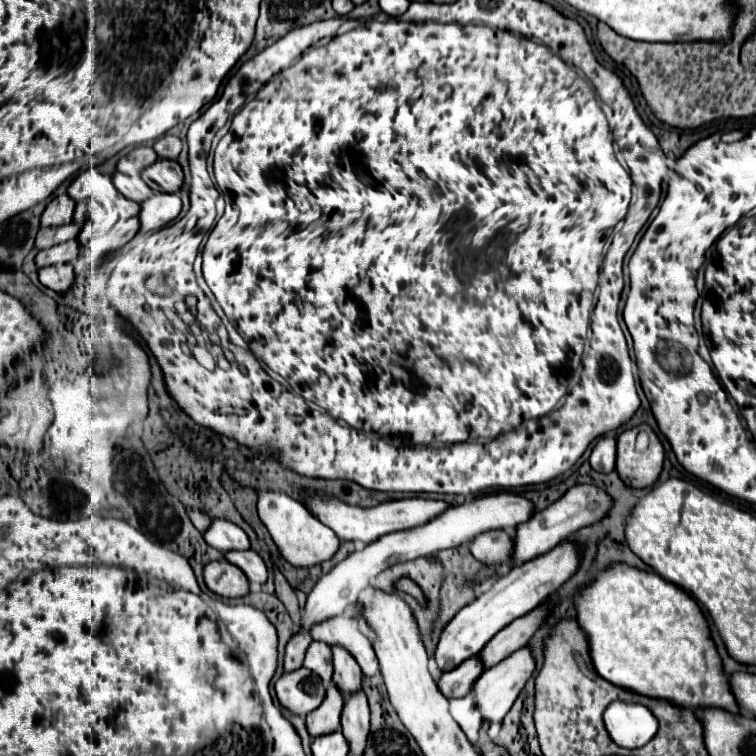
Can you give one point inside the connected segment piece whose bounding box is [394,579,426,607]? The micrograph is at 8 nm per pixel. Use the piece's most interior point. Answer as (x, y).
(408, 586)

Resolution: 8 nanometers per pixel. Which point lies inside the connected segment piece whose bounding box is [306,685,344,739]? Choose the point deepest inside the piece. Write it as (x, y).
(326, 718)

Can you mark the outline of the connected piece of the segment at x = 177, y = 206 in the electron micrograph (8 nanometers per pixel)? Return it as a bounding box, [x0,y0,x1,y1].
[140,193,182,233]

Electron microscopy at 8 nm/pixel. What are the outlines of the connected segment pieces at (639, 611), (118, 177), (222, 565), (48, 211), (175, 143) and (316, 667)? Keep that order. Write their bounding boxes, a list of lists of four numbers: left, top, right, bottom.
[[576,563,740,713],[114,173,154,203],[204,559,250,599],[40,193,76,227],[154,135,182,159],[304,641,334,681]]

